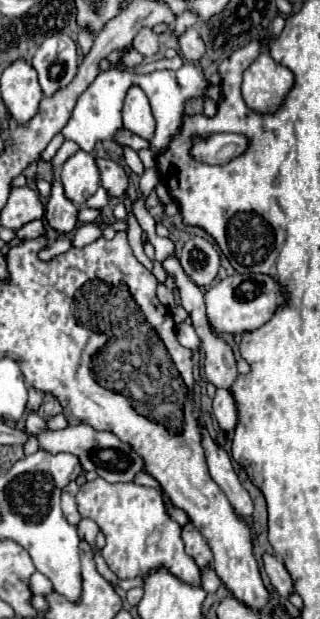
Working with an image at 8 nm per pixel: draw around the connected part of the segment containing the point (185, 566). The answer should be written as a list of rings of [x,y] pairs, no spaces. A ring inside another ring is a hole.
[[[95,478],[79,488],[77,504],[79,514],[97,522],[105,534],[105,548],[101,554],[117,578],[125,580],[147,576],[159,568],[165,568],[189,586],[201,584],[201,570],[195,560],[185,554],[181,544],[181,526],[167,516],[159,490],[139,486],[135,482],[109,484],[103,478]]]

